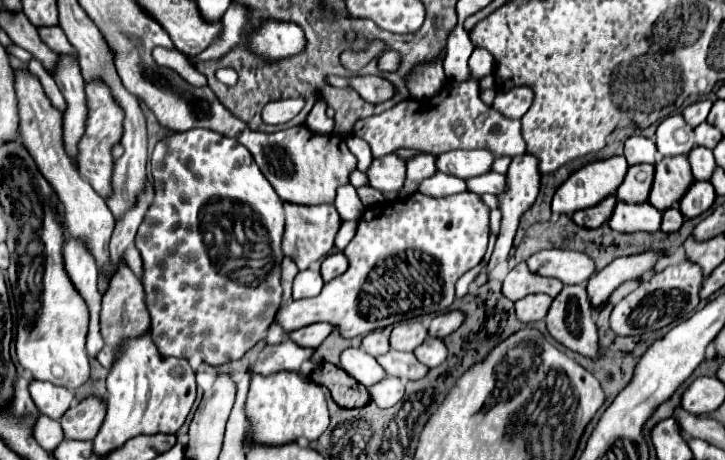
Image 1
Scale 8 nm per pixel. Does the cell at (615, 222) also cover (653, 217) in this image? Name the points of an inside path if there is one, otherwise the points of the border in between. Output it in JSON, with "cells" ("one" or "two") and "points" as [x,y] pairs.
{"cells":"one","points":[[620,224]]}

